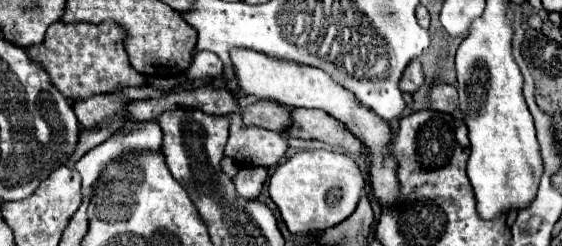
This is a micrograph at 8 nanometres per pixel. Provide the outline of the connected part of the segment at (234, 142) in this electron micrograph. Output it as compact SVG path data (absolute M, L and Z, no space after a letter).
M238 112L232 114L232 124L230 124L230 138L228 138L228 144L226 144L226 150L224 154L234 158L238 162L238 166L276 166L280 162L280 158L286 154L288 150L288 140L286 136L282 136L280 132L272 132L272 130L266 130L266 128L256 128L256 126L250 126L246 128L242 124L242 118Z

